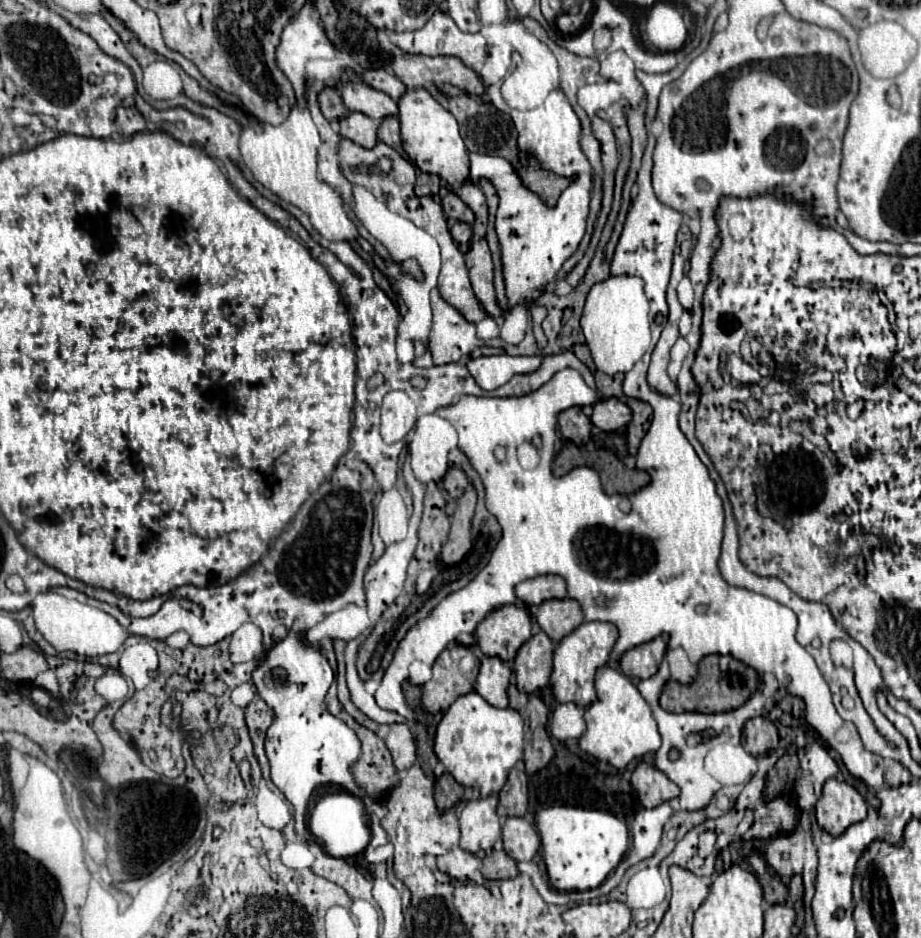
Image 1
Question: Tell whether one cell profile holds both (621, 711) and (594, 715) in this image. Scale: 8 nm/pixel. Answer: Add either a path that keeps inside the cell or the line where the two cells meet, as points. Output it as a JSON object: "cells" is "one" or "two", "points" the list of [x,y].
{"cells":"one","points":[[609,719]]}

